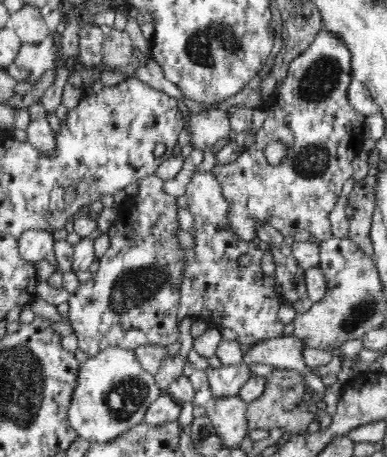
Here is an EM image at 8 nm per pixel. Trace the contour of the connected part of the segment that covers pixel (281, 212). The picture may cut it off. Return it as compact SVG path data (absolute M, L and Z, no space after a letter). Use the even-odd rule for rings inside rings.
M323 28L310 47L290 61L286 77L277 83L276 92L267 100L269 116L258 130L256 143L242 151L234 162L214 164L211 172L219 181L222 194L230 202L230 223L242 238L254 239L255 227L259 224L254 221L264 220L278 229L282 236L306 231L316 244L333 236L329 215L341 196L344 183L352 179L352 160L362 149L364 141L363 117L349 100L352 81L352 53L348 45L339 35ZM273 142L286 146L286 155L277 164L270 164L266 156L266 149Z

